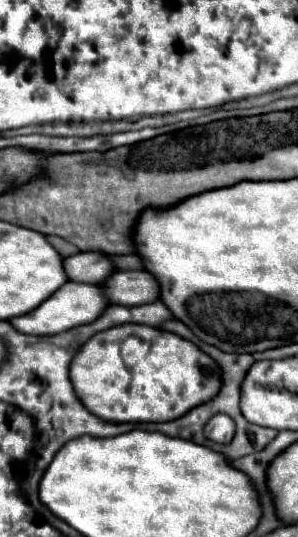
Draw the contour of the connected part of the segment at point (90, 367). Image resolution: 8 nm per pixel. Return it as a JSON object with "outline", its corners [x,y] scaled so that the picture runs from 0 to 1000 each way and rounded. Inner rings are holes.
{"outline":[[[413,603],[326,618],[258,652],[232,678],[232,708],[245,711],[245,726],[272,752],[352,786],[560,786],[701,749],[735,730],[742,689],[654,641],[594,622],[540,618],[513,607]]]}

